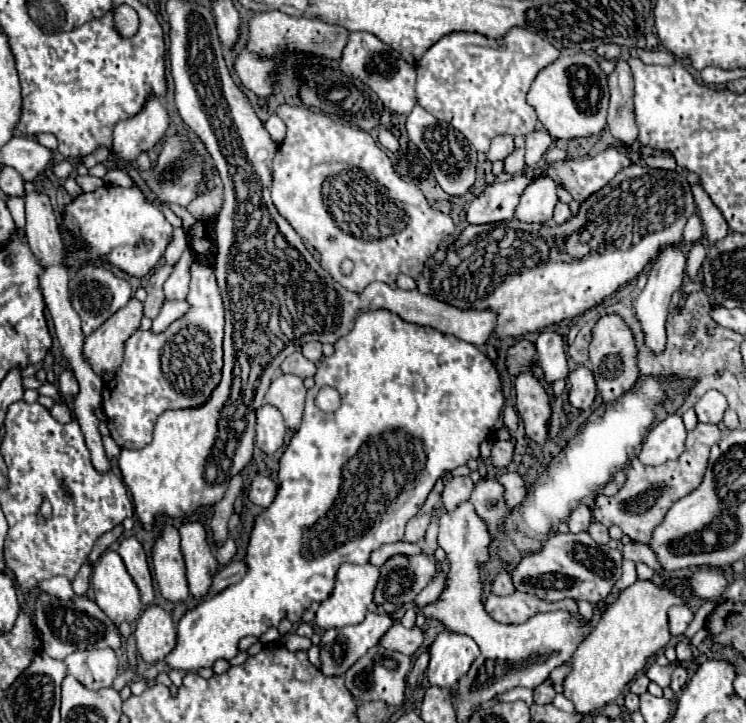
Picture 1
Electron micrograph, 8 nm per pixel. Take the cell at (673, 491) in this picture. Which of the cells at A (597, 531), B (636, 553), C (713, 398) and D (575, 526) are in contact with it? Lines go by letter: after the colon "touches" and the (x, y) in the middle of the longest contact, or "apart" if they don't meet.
A: touches (601, 523)
B: touches (641, 542)
C: touches (709, 423)
D: touches (591, 513)

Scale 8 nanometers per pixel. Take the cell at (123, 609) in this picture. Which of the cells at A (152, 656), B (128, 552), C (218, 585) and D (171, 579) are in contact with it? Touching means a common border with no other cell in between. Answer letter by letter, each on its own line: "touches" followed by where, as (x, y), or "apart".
A: touches (139, 616)
B: touches (131, 577)
C: apart
D: apart

